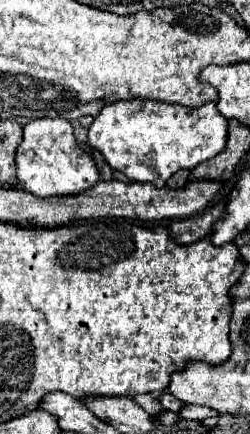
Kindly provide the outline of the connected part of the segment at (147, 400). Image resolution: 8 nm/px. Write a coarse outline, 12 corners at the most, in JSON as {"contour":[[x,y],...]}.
{"contour":[[148,393],[132,397],[148,415],[162,411],[160,403]]}

